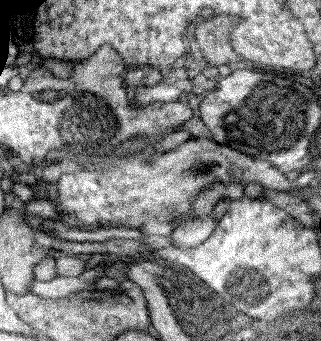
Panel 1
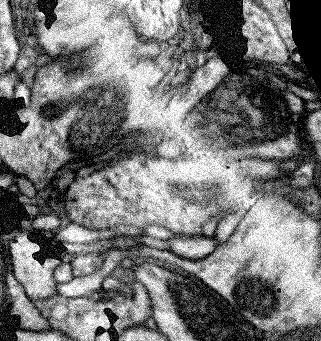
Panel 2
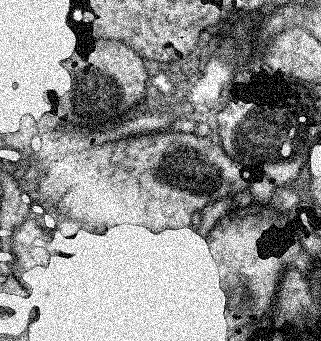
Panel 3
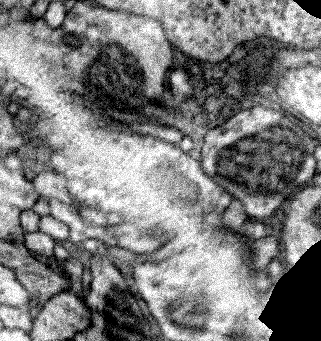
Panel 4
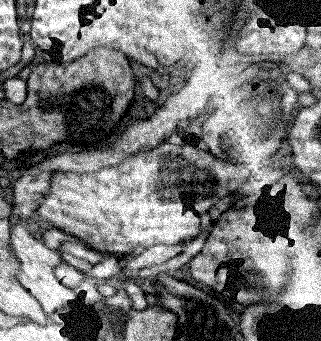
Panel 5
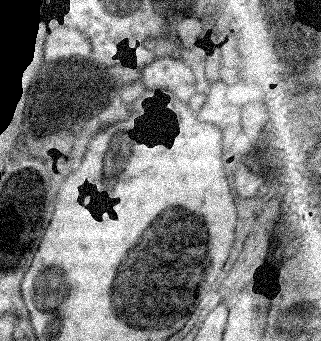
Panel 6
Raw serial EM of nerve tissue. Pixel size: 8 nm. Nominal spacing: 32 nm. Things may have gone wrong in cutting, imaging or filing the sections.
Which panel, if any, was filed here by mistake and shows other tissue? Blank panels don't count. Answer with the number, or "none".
6

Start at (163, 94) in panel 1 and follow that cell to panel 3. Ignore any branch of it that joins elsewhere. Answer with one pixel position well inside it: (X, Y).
(162, 82)

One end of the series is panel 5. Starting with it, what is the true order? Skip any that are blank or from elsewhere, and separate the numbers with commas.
5, 3, 4, 2, 1

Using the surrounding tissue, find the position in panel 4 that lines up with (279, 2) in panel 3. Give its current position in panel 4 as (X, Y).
(307, 43)

